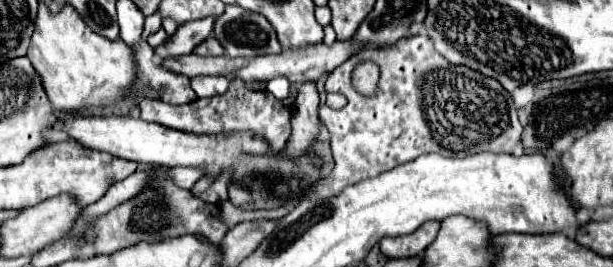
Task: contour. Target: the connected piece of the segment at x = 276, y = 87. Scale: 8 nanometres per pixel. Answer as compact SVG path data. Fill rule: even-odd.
M273 79L267 83L267 91L271 91L279 99L289 97L289 81L287 79Z

